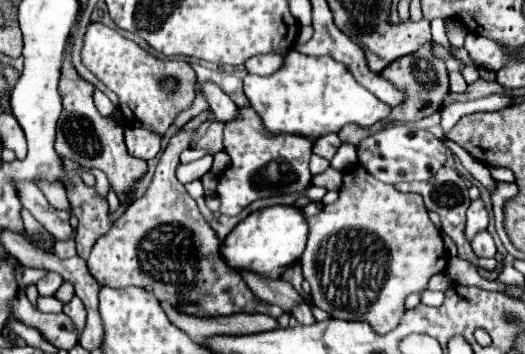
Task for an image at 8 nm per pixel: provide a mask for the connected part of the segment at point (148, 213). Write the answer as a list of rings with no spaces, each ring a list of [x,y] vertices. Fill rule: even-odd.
[[[203,112],[193,118],[177,136],[169,140],[147,194],[133,200],[113,228],[93,246],[87,260],[89,274],[99,286],[109,288],[151,284],[159,302],[169,300],[179,312],[191,316],[227,316],[243,310],[247,314],[269,314],[279,318],[283,310],[259,300],[243,282],[241,274],[227,266],[221,252],[223,240],[209,226],[195,200],[175,176],[179,154],[189,148],[195,130],[207,120],[207,114],[209,112]],[[239,292],[243,292],[243,296]]]

